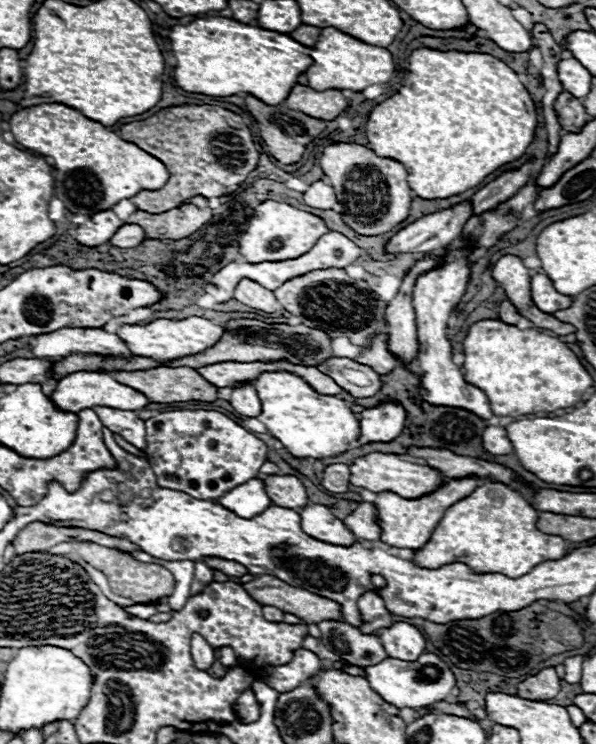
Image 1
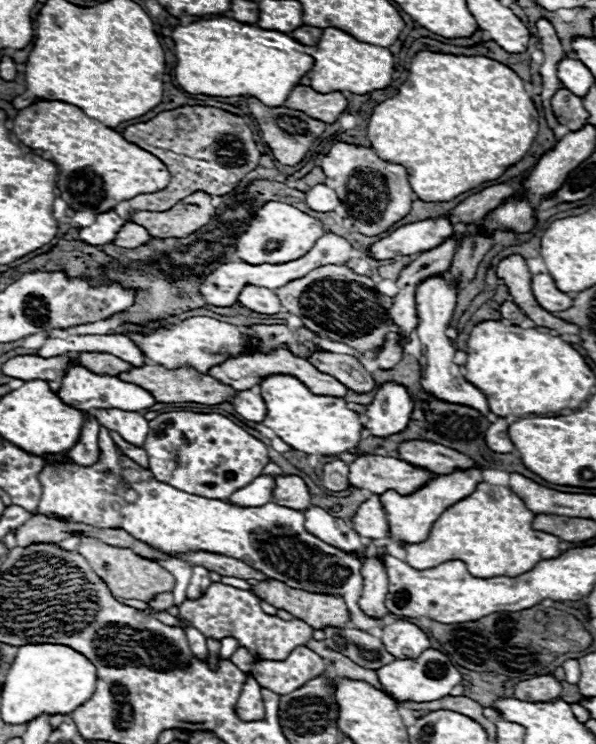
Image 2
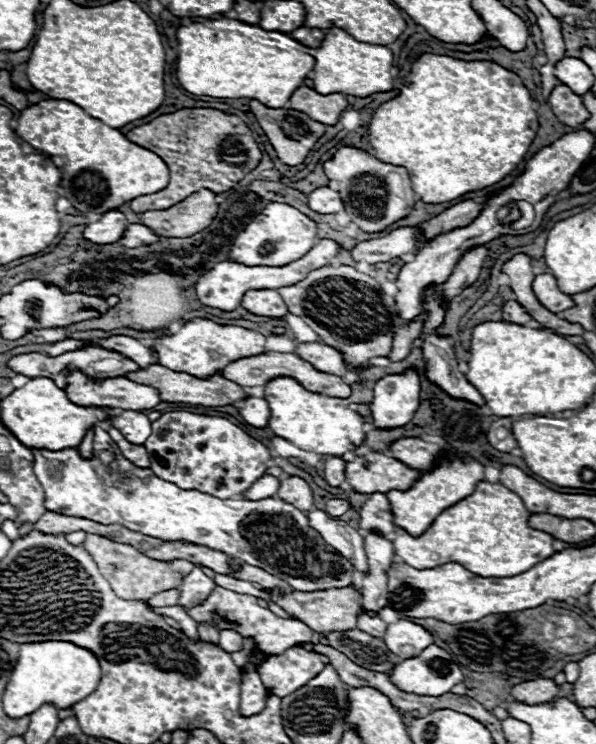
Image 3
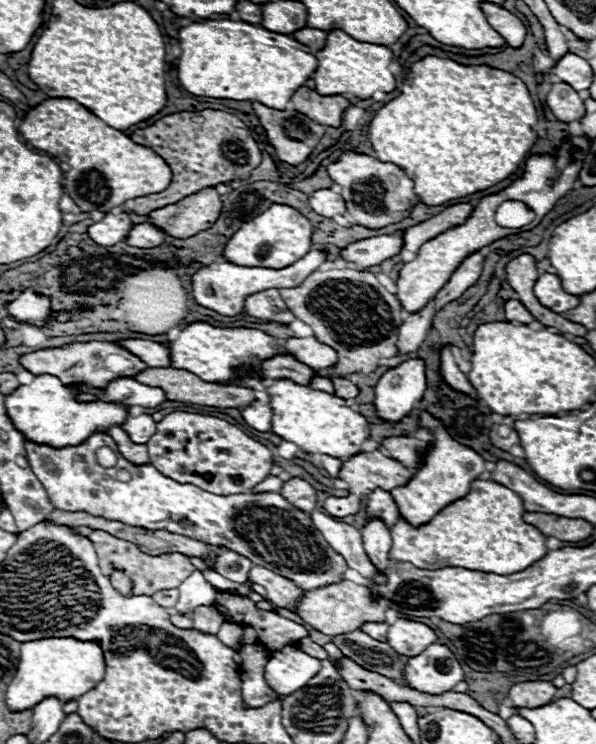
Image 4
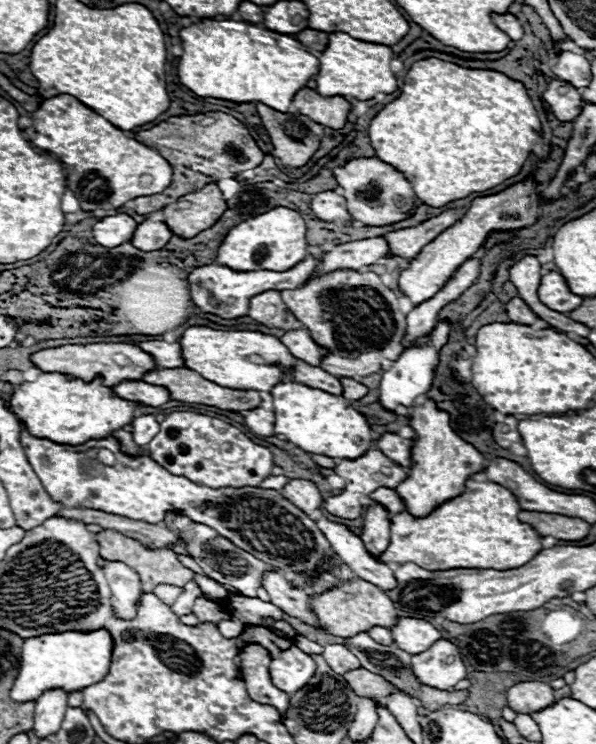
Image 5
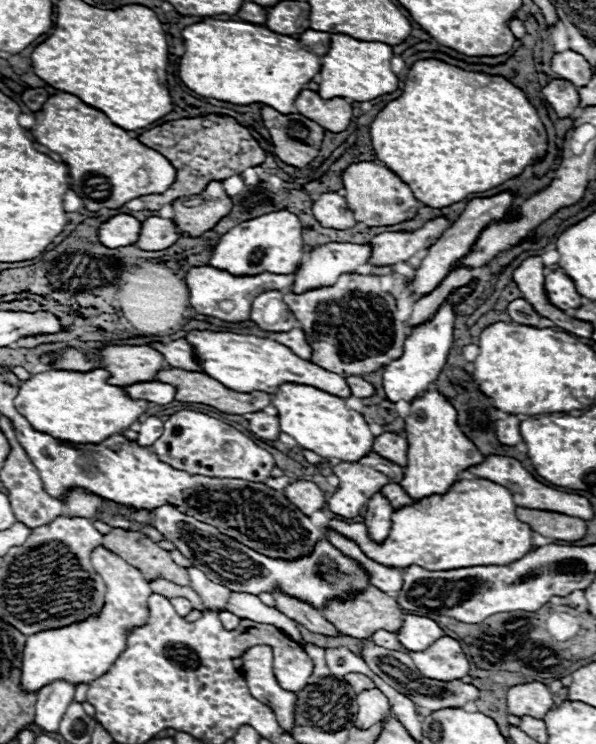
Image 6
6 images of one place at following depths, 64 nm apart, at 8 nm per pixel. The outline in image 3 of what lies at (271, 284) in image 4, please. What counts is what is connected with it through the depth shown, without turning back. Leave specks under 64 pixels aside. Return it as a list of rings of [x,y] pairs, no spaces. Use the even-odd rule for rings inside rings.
[[[322,238],[306,256],[302,256],[300,260],[294,260],[286,266],[246,266],[246,264],[238,264],[238,262],[222,262],[222,264],[216,264],[204,276],[200,276],[200,280],[196,284],[196,294],[204,306],[212,306],[212,308],[220,308],[220,310],[230,312],[240,304],[244,292],[248,292],[250,288],[274,288],[274,290],[278,290],[282,286],[296,284],[296,282],[304,280],[304,276],[308,276],[308,272],[312,272],[314,268],[328,264],[334,256],[340,254],[340,250],[342,250],[342,246],[336,240]]]

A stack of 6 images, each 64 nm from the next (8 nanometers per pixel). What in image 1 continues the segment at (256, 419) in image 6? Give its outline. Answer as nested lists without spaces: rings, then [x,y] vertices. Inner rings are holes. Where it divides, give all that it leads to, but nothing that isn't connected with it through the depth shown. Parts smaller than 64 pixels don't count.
[[[242,384],[242,386],[232,386],[232,396],[228,400],[236,412],[248,416],[248,418],[256,418],[262,410],[258,394],[254,390],[252,384]]]

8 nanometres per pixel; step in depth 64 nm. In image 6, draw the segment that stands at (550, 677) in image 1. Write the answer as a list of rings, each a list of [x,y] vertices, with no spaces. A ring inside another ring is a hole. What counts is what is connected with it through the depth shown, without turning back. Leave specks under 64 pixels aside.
[[[542,682],[516,684],[508,690],[508,712],[514,716],[534,716],[542,718],[552,706],[552,692]]]

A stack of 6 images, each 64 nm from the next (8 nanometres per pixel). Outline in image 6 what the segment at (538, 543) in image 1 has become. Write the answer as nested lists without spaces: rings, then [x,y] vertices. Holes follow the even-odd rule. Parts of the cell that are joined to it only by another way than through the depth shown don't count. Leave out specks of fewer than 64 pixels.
[[[460,480],[444,496],[424,498],[392,514],[392,530],[384,544],[374,544],[362,524],[330,520],[328,526],[354,538],[364,554],[386,566],[408,568],[418,564],[426,570],[454,570],[470,566],[504,566],[524,558],[536,546],[528,524],[516,518],[512,494],[490,480]]]

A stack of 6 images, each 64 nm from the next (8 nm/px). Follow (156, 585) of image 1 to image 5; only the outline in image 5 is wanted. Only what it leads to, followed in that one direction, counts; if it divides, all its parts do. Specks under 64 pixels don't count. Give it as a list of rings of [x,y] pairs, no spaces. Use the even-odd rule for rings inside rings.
[[[102,530],[96,534],[96,540],[98,540],[98,546],[100,546],[100,556],[102,560],[108,560],[108,562],[124,562],[128,568],[132,568],[138,576],[140,576],[140,586],[144,592],[152,592],[158,584],[170,584],[170,586],[184,586],[186,580],[192,578],[192,570],[186,568],[180,560],[178,560],[178,554],[172,552],[172,550],[148,550],[146,546],[142,546],[138,540],[132,540],[132,538],[126,538],[118,532],[112,532],[112,530]]]

